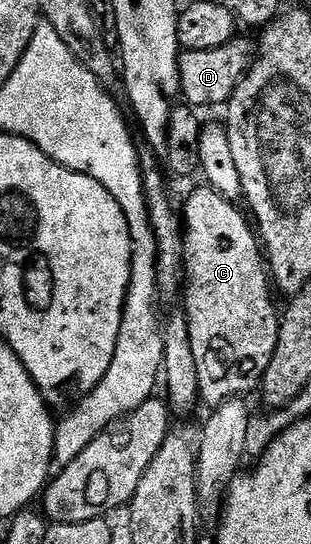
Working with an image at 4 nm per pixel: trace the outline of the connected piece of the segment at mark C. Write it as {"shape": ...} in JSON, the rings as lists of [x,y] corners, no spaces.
{"shape":[[[202,187],[195,189],[187,197],[187,202],[181,208],[181,224],[183,230],[183,268],[185,270],[185,295],[187,291],[187,313],[185,320],[189,327],[189,343],[193,347],[193,359],[197,363],[197,379],[199,380],[199,396],[202,404],[218,407],[224,405],[227,401],[246,398],[246,393],[251,393],[260,388],[263,384],[263,376],[269,367],[269,359],[273,359],[277,339],[279,338],[279,323],[281,320],[280,310],[275,310],[275,305],[271,302],[271,293],[273,294],[273,285],[269,280],[269,269],[265,264],[265,255],[261,250],[261,243],[257,238],[256,230],[252,222],[245,216],[244,210],[235,206],[236,202],[230,197],[221,196],[216,189]]]}

